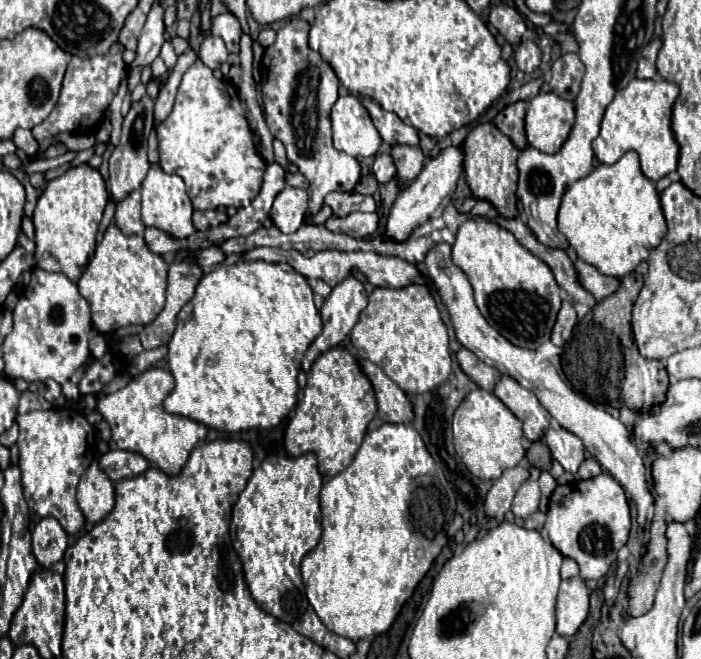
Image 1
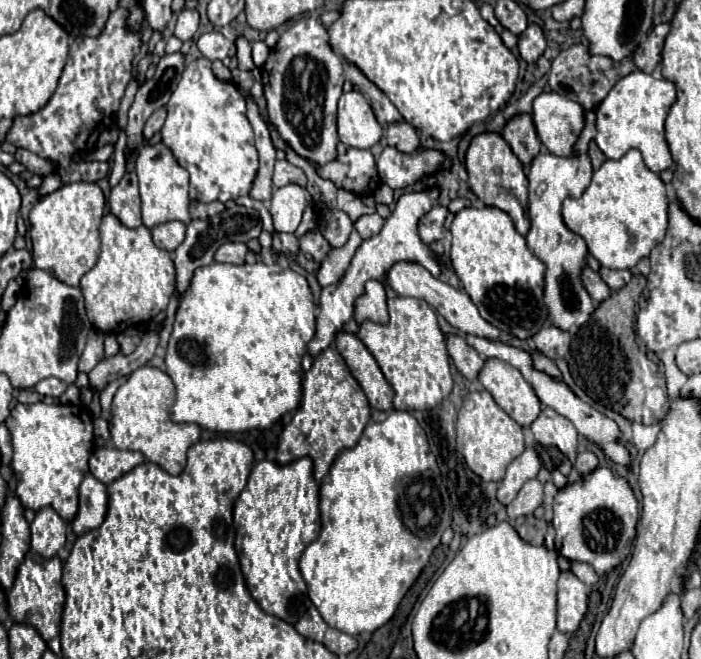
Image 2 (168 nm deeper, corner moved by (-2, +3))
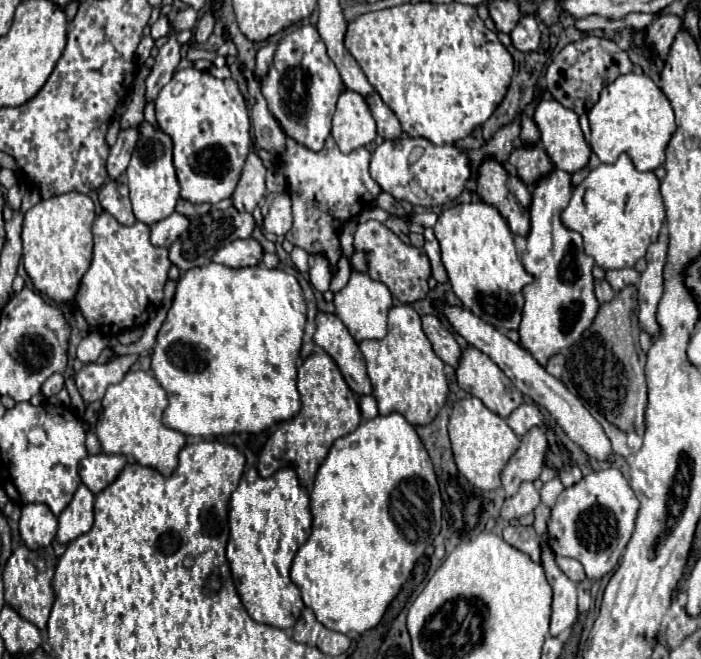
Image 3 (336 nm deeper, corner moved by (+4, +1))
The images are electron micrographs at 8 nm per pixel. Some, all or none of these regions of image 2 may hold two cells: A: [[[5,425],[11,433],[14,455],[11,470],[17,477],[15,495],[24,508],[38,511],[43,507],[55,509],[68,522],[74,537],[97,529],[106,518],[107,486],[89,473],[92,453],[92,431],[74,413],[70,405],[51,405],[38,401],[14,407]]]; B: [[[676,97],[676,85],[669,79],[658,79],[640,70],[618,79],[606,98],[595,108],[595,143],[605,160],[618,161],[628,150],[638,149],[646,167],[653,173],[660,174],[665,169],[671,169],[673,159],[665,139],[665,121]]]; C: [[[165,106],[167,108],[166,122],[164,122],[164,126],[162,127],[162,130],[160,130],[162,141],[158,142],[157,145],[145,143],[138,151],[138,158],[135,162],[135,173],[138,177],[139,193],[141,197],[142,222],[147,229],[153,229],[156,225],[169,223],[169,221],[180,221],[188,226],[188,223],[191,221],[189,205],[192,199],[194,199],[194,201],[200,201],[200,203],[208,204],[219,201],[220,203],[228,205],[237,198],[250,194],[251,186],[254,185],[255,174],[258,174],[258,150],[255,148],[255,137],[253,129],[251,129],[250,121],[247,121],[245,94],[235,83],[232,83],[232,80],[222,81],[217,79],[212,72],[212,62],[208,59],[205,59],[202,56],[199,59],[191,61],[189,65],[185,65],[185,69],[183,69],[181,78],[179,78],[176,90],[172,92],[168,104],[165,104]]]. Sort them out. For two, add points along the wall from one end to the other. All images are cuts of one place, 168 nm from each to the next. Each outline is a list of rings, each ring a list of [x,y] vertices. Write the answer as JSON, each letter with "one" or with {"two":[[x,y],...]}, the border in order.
{"A":{"two":[[88,471],[78,485],[77,512],[70,523]]},"B":"one","C":{"two":[[161,141],[187,172],[188,196],[191,199]]}}

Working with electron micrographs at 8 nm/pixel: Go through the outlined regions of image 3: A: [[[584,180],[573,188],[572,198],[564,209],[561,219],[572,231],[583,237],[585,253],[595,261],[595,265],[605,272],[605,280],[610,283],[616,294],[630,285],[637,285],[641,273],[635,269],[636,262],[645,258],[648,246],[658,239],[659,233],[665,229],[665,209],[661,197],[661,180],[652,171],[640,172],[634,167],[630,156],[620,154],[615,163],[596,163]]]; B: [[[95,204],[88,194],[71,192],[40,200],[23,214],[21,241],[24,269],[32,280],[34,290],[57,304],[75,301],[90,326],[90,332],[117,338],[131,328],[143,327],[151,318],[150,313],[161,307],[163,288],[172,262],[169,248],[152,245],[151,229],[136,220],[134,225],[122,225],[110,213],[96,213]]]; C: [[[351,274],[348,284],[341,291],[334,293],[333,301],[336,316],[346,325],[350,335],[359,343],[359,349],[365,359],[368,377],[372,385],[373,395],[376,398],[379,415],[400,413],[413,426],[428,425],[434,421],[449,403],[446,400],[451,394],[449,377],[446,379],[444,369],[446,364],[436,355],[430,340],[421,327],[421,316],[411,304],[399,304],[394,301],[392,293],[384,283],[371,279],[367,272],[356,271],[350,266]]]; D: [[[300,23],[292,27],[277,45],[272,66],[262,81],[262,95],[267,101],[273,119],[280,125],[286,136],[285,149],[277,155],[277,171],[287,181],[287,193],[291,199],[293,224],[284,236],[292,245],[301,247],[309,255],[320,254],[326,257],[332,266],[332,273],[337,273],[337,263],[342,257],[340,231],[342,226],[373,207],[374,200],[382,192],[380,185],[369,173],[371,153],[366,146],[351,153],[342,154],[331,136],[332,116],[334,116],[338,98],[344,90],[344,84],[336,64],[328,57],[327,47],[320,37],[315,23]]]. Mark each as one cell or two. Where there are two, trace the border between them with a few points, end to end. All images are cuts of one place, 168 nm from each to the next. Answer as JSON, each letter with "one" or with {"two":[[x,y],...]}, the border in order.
{"A":{"two":[[634,268],[624,267],[608,269],[606,271]]},"B":{"two":[[96,213],[91,228],[91,261],[80,281],[75,300]]},"C":{"two":[[394,303],[386,316],[386,333],[379,339],[364,339],[359,343]]},"D":{"two":[[286,136],[293,138],[311,150],[319,150],[325,139],[330,136]]}}

